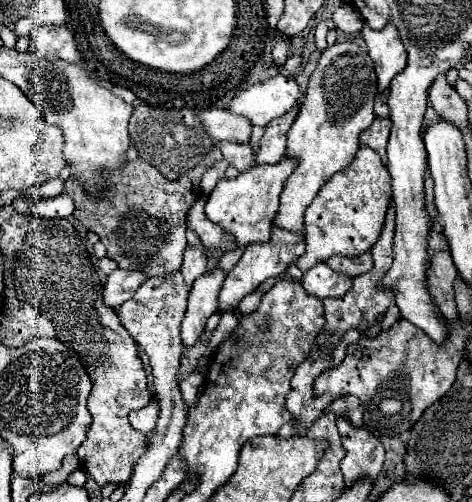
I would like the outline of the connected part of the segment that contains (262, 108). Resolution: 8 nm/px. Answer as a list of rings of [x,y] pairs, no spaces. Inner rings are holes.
[[[276,75],[266,81],[254,83],[232,99],[230,111],[248,117],[254,125],[268,125],[272,119],[296,109],[302,91],[292,77]]]

